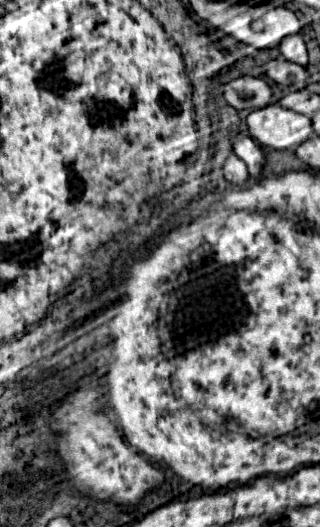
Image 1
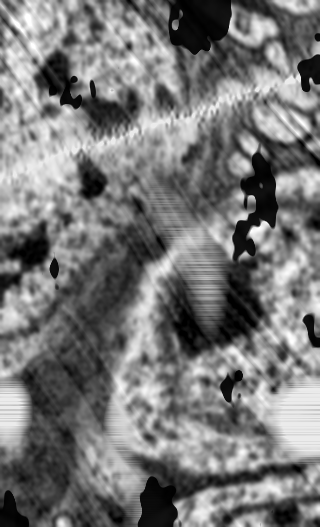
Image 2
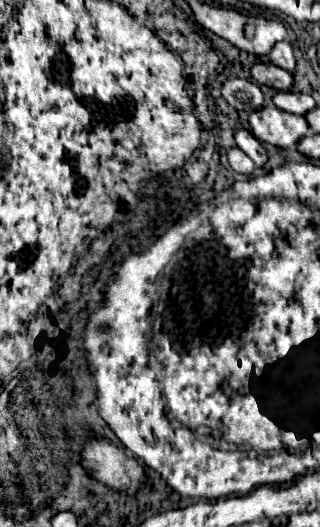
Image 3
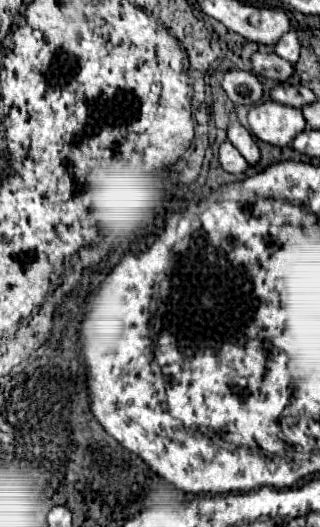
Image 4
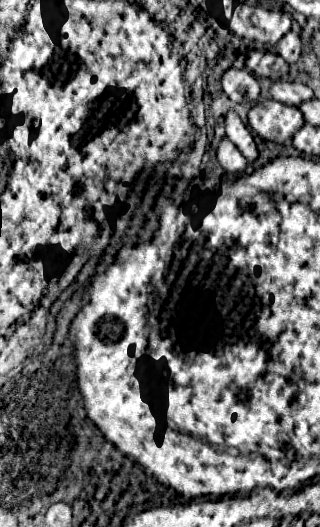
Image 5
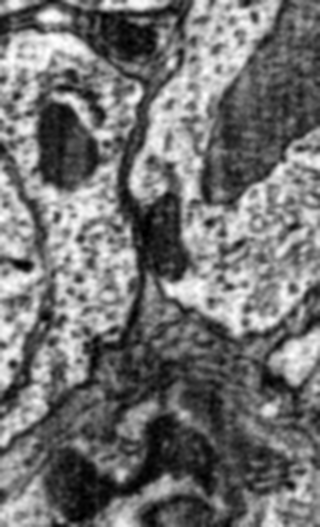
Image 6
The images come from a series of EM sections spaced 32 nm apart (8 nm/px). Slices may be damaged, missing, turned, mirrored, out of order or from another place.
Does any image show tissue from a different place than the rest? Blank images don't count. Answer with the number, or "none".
6

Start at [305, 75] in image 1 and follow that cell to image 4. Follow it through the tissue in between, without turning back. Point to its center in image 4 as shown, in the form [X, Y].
[270, 67]

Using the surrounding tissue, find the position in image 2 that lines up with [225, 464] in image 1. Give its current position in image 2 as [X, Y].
[234, 453]

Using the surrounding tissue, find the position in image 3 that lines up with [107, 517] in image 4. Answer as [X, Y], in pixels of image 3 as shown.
[115, 523]

